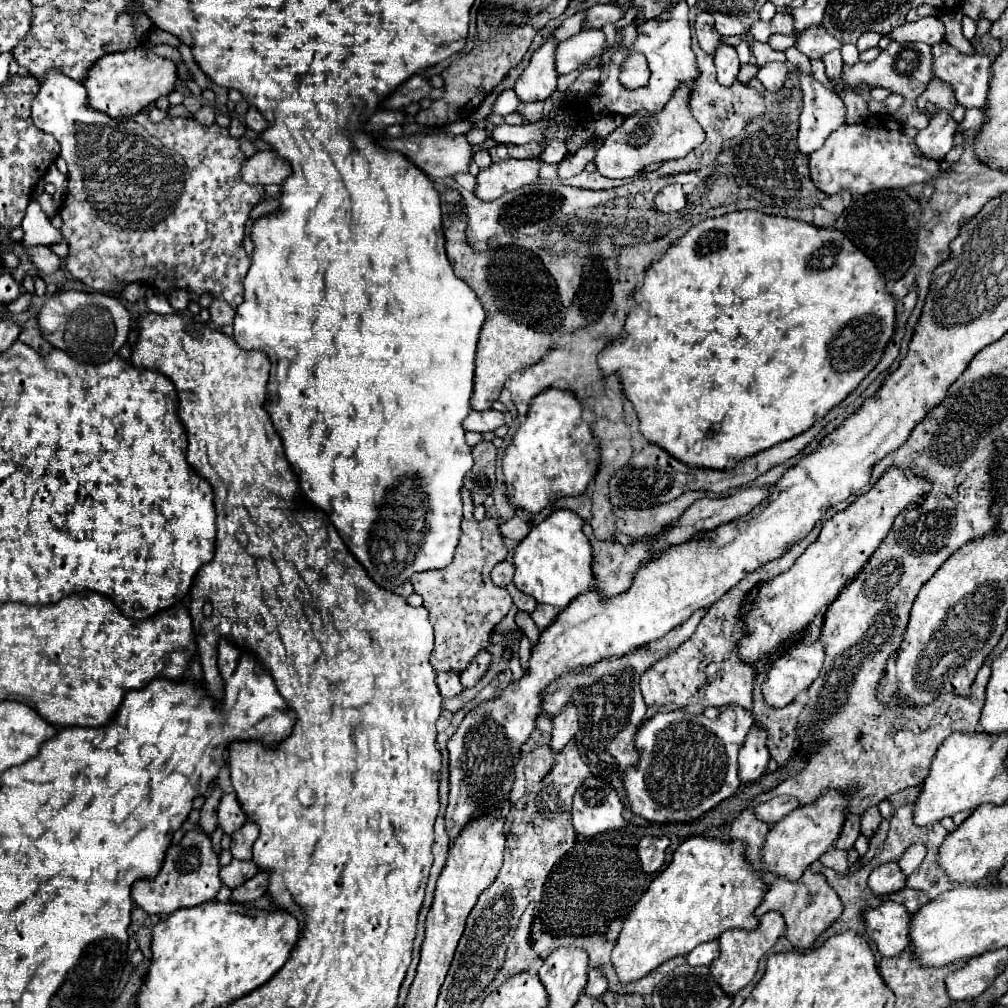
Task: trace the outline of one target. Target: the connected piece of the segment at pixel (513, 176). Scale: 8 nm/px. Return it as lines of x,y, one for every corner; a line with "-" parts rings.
540,156
492,164
490,168
478,172
476,196
482,200
496,200
506,192
534,184
540,174
540,166

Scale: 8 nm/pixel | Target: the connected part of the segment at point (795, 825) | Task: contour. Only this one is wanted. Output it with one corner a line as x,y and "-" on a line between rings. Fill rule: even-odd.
826,794
816,800
816,804
806,804
800,810
794,810
792,814
784,816
766,836
764,846
760,848
760,860
762,870
770,872
774,876
784,876
790,882
800,880
804,870
816,862
824,852
828,852
834,842
838,840
838,834
844,824
846,814
846,802
842,794

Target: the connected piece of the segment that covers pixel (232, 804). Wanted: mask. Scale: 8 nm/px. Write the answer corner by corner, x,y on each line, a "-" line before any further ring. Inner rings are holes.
234,792
224,794
218,806
218,824
226,834
232,834
234,830
238,830
242,824
246,822
246,814
240,808
240,802
236,798

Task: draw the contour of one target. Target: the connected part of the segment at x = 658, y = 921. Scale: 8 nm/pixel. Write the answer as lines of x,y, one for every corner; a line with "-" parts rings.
704,836
688,838
676,848
674,858
668,864
668,868
662,870
650,882
648,890
636,902
634,910
628,914
628,918
622,924
622,932
612,950
612,966
620,982
630,984
634,980
640,980
648,976
652,970
656,970
660,964
664,964
666,960
672,960
676,956
686,956
700,942
718,940
720,934
726,930
734,930
734,928
756,930
758,918
754,916
754,910
760,904
764,890
766,890
766,884
744,860
742,842
730,840
724,844
716,838
704,838

